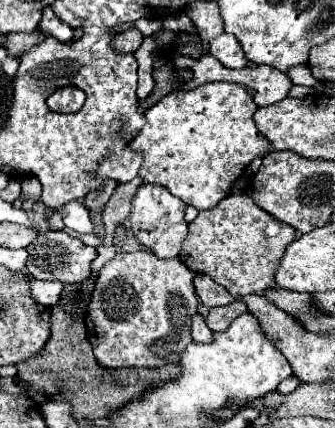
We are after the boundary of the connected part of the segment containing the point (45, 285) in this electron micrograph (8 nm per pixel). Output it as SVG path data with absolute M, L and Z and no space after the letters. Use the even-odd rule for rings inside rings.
M27 273L27 281L31 283L31 295L39 305L51 307L59 303L61 291L65 287L61 281L39 281L31 273Z

